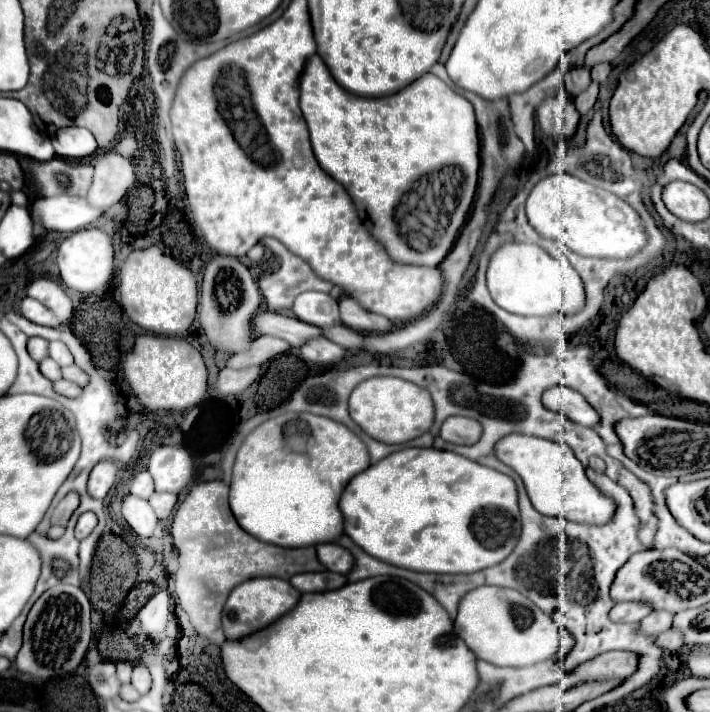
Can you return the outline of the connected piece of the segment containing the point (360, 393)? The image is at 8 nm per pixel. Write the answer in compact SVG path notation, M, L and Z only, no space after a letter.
M373 376L355 386L349 396L351 418L367 432L385 444L403 444L425 434L431 428L431 396L421 386L395 376Z

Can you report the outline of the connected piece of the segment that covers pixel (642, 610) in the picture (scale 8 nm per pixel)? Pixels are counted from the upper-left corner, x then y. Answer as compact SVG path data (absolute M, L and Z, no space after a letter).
M621 602L621 604L615 604L609 612L609 618L613 622L623 622L623 624L633 624L633 622L639 622L643 620L647 614L651 612L651 606L649 604L643 604L643 602Z

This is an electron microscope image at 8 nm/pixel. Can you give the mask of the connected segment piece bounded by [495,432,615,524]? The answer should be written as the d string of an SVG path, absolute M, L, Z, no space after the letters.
M507 434L495 444L495 456L513 468L527 490L533 508L547 516L565 516L575 522L603 524L611 520L615 512L615 502L603 496L585 476L583 464L575 458L573 450L561 442L545 440L527 434Z

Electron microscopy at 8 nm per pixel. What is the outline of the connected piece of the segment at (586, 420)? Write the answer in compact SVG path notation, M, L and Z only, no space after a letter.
M557 384L557 386L551 386L543 392L543 406L571 418L573 422L577 424L583 424L583 426L595 426L597 422L597 412L587 404L587 400L573 388L569 386L563 386L563 384Z

